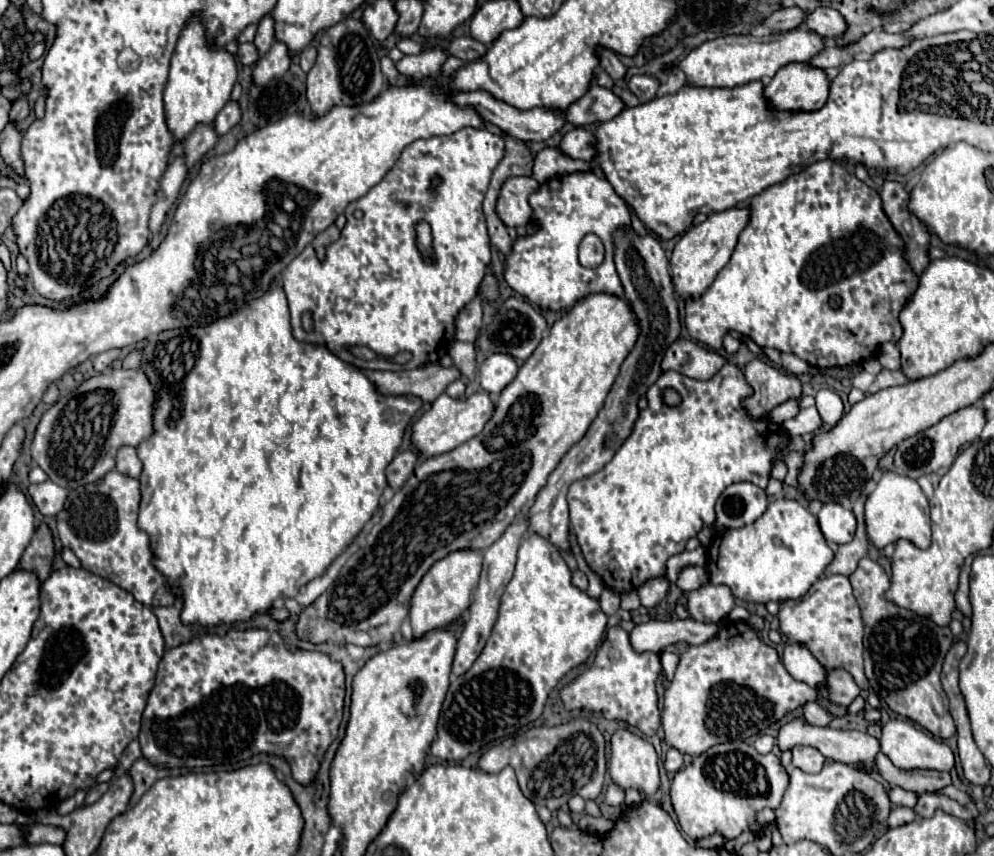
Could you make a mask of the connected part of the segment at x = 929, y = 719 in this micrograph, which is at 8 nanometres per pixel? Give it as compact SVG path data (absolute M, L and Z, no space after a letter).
M865 557L859 561L857 571L849 577L853 595L859 603L865 625L865 675L873 691L889 705L891 711L919 723L935 737L949 739L957 733L949 713L949 701L941 687L939 675L947 649L953 643L949 627L939 627L927 617L919 617L909 609L901 609L885 601L883 593L889 589L889 575L883 567Z

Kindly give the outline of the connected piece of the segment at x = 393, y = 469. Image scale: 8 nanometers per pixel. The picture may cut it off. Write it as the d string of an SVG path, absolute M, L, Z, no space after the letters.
M411 449L411 451L405 451L405 453L397 453L395 459L391 461L389 469L387 469L387 481L393 489L399 489L407 477L413 473L415 469L415 463L417 463L417 453Z

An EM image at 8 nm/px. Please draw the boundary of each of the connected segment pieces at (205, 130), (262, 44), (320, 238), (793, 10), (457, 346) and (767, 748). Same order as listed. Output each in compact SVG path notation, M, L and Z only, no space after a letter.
M201 123L197 125L191 135L187 137L185 141L185 159L187 159L187 167L189 171L193 169L193 165L197 161L203 159L203 155L215 145L217 141L217 131L215 131L215 125L213 123Z
M265 15L261 21L259 21L259 27L257 27L257 35L255 35L255 47L259 49L261 55L265 55L271 47L275 39L275 21L271 15Z
M331 225L329 229L321 231L321 233L315 237L315 241L313 241L311 245L315 247L319 260L324 261L325 259L325 245L329 245L329 243L337 241L337 237L339 237L339 235L341 235L341 229L339 229L337 225Z
M789 7L789 9L779 9L775 13L771 13L767 19L765 19L765 27L771 27L771 29L781 29L781 31L791 31L791 29L797 29L805 23L805 17L807 13L799 7Z
M455 341L449 349L449 355L453 359L453 365L457 365L457 369L461 369L461 375L465 379L473 379L475 371L477 371L477 351L473 343L463 343L463 341Z
M761 735L761 737L755 741L755 749L757 749L757 753L761 753L761 755L771 753L773 745L775 745L775 739L773 739L771 735Z

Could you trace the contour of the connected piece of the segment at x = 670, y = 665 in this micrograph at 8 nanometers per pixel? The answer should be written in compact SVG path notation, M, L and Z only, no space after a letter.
M669 651L661 653L661 663L663 663L663 671L665 671L665 677L663 677L663 689L671 683L673 673L675 673L675 667L677 667L677 661L679 661L677 653L669 653Z

